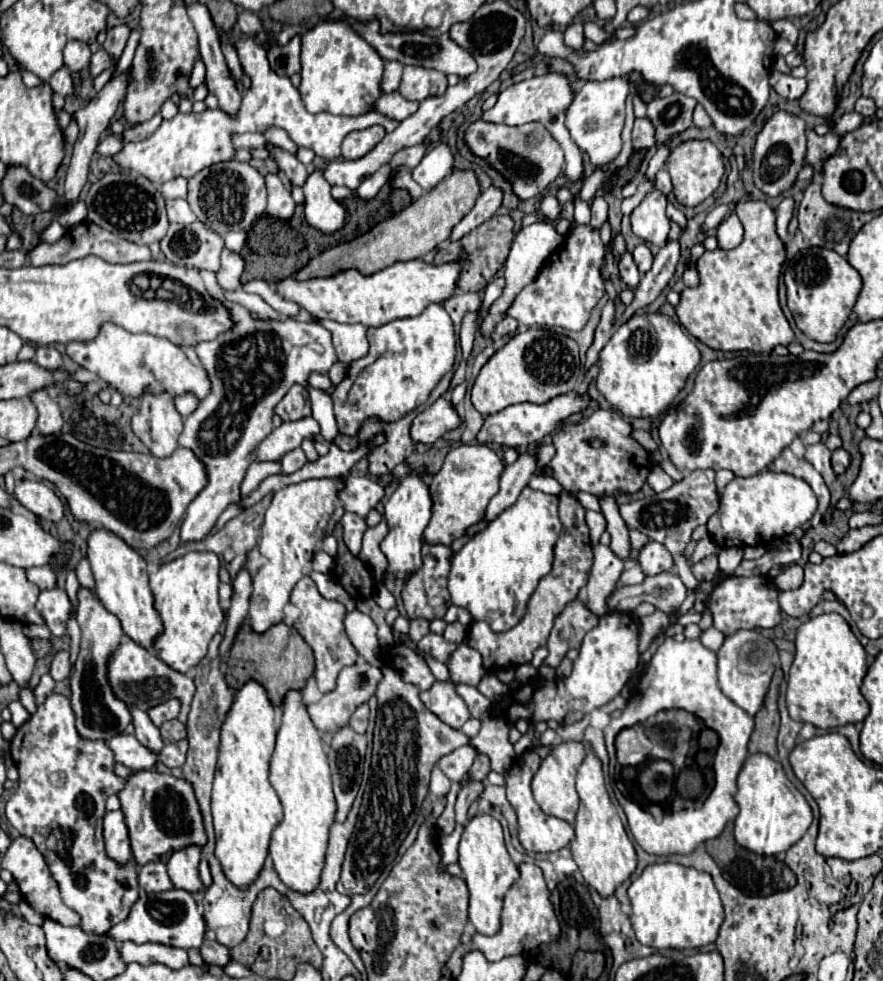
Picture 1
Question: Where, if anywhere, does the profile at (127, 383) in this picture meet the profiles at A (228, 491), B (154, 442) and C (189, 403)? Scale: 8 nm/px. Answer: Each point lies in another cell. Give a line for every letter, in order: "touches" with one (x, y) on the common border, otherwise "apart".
A: touches (210, 382)
B: touches (157, 394)
C: touches (189, 393)

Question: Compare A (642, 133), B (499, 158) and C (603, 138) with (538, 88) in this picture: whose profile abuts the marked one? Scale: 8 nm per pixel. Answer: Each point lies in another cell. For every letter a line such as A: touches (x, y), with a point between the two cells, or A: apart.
A: apart
B: touches (531, 122)
C: touches (568, 129)

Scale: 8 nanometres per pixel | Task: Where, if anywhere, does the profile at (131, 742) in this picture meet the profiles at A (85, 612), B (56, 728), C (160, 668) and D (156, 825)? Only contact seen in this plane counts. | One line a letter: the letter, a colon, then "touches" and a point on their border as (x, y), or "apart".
A: touches (115, 735)
B: touches (112, 751)
C: apart
D: touches (143, 769)

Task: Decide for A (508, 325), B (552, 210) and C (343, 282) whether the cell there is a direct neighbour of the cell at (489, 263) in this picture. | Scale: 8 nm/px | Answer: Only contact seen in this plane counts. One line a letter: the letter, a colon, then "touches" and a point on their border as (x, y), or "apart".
A: apart
B: apart
C: touches (459, 272)

